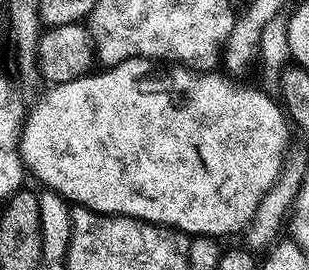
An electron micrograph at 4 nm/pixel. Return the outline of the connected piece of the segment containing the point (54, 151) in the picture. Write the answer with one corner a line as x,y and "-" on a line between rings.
133,57
127,61
121,61
119,65
111,65
99,71
91,72
89,75
80,79
72,79
72,83
60,83
59,85
50,85
47,93
37,103
36,109
33,109
26,115
22,126
22,140
18,143
18,150
22,153
22,164
27,170
34,172
34,177
38,181
43,181
45,188
51,193
58,193
65,201
69,201
74,205
82,205
86,209
91,209
97,213
110,213
114,217
134,217
137,221
146,221
149,225
157,225
172,229
187,235
195,237
212,237
215,239
223,239
222,237
230,237
233,233
238,233
247,228
253,222
256,211
260,207
260,203
264,199
267,192
279,184
282,173
282,164
286,161
286,148
290,145
290,129
291,122
288,120
281,104
273,96
270,97
262,89
253,89
250,85
245,85
242,79
235,79
233,76
227,75
222,71
199,71
191,69
185,65
171,63
168,61
155,61
152,57

